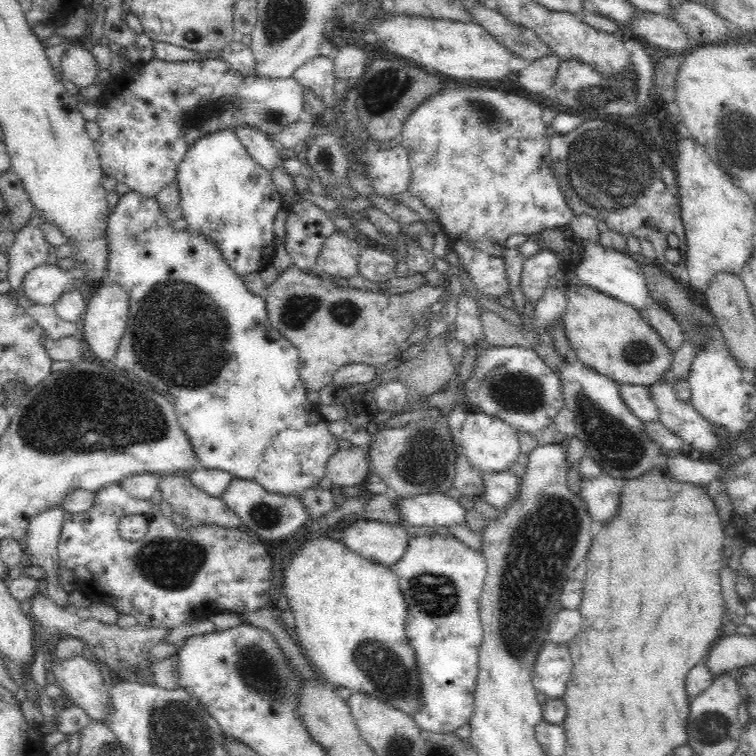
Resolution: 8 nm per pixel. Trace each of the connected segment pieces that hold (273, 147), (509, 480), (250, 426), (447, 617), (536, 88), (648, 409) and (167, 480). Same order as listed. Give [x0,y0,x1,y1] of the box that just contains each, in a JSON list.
[[234,125,281,174],[483,472,521,511],[106,191,338,498],[389,535,487,733],[513,54,561,97],[619,383,660,422],[159,472,247,530]]

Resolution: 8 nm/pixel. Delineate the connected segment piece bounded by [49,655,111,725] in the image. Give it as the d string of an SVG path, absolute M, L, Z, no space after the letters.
M80 655L62 659L57 663L49 662L49 665L51 665L50 678L64 689L68 702L84 709L89 721L102 721L107 725L111 713L111 696L110 686L104 683L102 677L102 667Z

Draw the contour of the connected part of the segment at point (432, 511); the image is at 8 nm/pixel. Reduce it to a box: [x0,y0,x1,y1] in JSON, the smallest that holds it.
[397,493,467,528]

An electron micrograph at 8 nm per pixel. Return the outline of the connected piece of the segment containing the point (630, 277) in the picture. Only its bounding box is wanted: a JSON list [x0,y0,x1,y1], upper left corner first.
[575,241,652,317]

